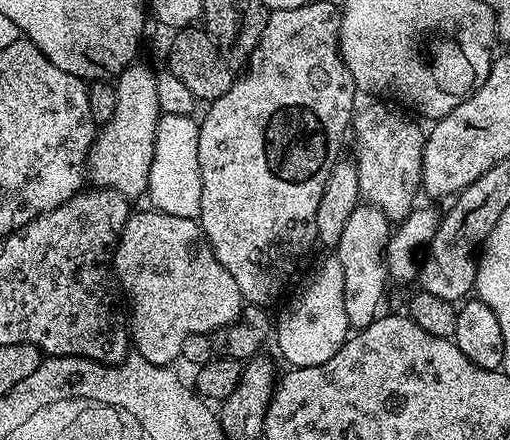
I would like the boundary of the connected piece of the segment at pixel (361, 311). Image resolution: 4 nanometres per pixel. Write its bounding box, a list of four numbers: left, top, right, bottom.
[337,203,392,331]

